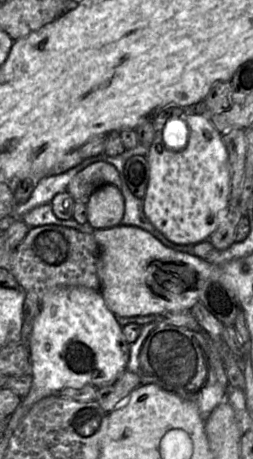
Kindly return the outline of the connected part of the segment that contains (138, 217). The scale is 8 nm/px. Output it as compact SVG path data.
M122 180L122 187L117 188L122 192L125 201L125 211L121 220L122 225L139 227L149 232L165 246L176 251L190 253L192 246L178 245L171 242L149 222L144 214L143 199L136 198L124 180Z

